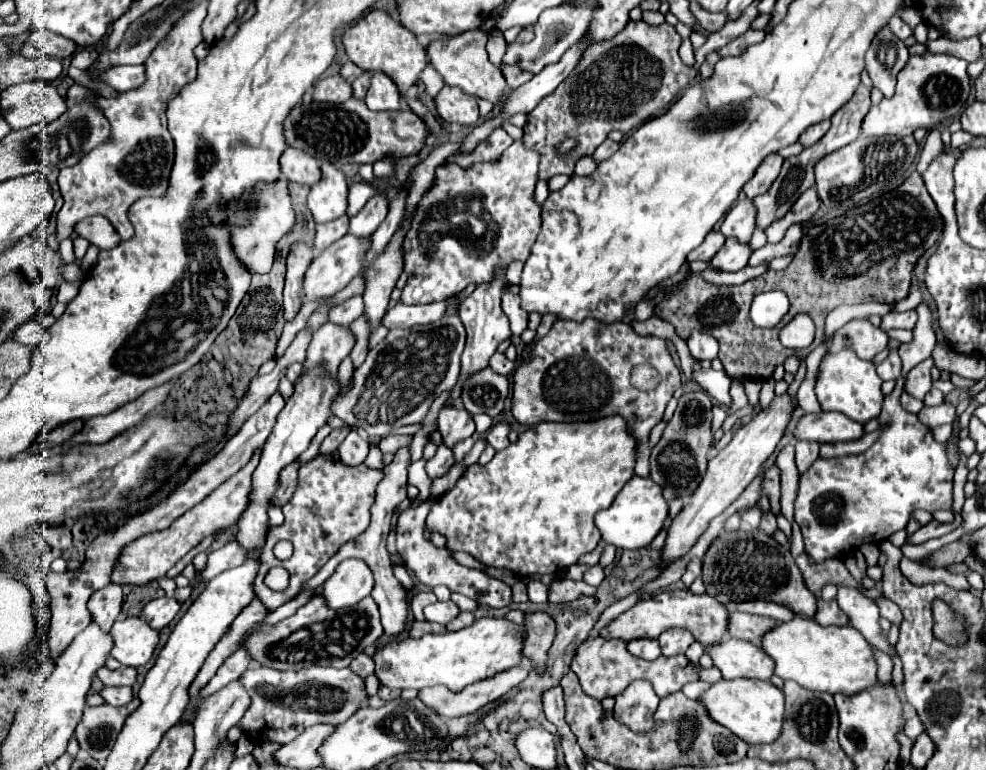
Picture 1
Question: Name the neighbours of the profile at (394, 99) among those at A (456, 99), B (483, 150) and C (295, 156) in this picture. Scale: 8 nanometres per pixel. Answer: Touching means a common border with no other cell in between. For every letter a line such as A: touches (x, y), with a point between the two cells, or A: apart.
A: apart
B: apart
C: apart

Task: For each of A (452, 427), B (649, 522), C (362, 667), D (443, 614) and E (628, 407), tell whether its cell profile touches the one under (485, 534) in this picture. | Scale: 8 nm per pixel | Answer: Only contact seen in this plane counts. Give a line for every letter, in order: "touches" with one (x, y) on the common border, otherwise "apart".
A: apart
B: touches (608, 507)
C: apart
D: apart
E: touches (592, 419)

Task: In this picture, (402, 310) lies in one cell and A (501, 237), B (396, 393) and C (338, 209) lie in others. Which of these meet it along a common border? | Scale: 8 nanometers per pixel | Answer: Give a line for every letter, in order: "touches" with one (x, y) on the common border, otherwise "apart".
A: touches (438, 300)
B: touches (416, 324)
C: apart

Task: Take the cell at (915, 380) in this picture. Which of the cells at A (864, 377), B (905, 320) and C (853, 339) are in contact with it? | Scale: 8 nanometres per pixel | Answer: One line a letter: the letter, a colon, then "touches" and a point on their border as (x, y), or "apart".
A: apart
B: apart
C: apart

